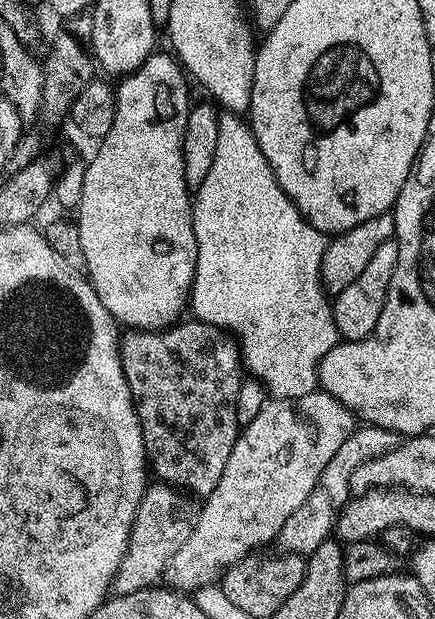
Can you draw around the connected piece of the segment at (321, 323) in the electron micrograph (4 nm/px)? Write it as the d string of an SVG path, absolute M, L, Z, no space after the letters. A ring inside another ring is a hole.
M240 114L217 116L215 161L203 185L195 188L193 228L197 260L188 310L198 323L210 323L235 337L244 370L265 384L273 399L298 399L318 390L317 366L337 346L339 336L330 296L321 286L321 262L327 236L315 229L283 193L267 157L259 149L253 129Z

